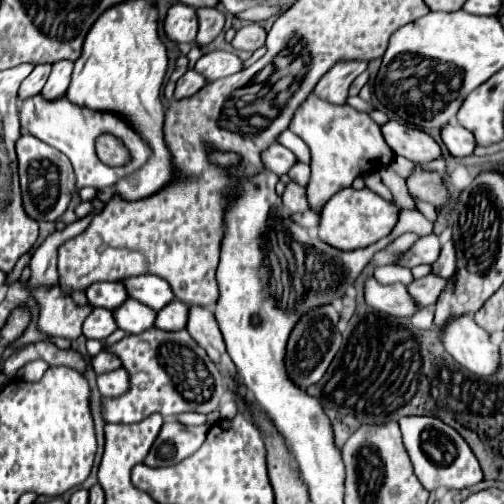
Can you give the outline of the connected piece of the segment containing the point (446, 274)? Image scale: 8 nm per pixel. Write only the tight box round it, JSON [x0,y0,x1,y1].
[431,242,455,278]

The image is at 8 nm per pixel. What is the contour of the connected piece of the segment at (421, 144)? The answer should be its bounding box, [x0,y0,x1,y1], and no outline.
[381,119,441,164]

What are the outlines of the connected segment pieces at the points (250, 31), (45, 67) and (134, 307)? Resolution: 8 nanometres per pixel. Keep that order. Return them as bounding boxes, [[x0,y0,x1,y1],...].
[[231,24,267,52],[19,64,51,100],[113,300,155,334]]

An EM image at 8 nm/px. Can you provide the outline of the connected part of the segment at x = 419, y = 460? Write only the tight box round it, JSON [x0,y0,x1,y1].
[399,416,483,492]

